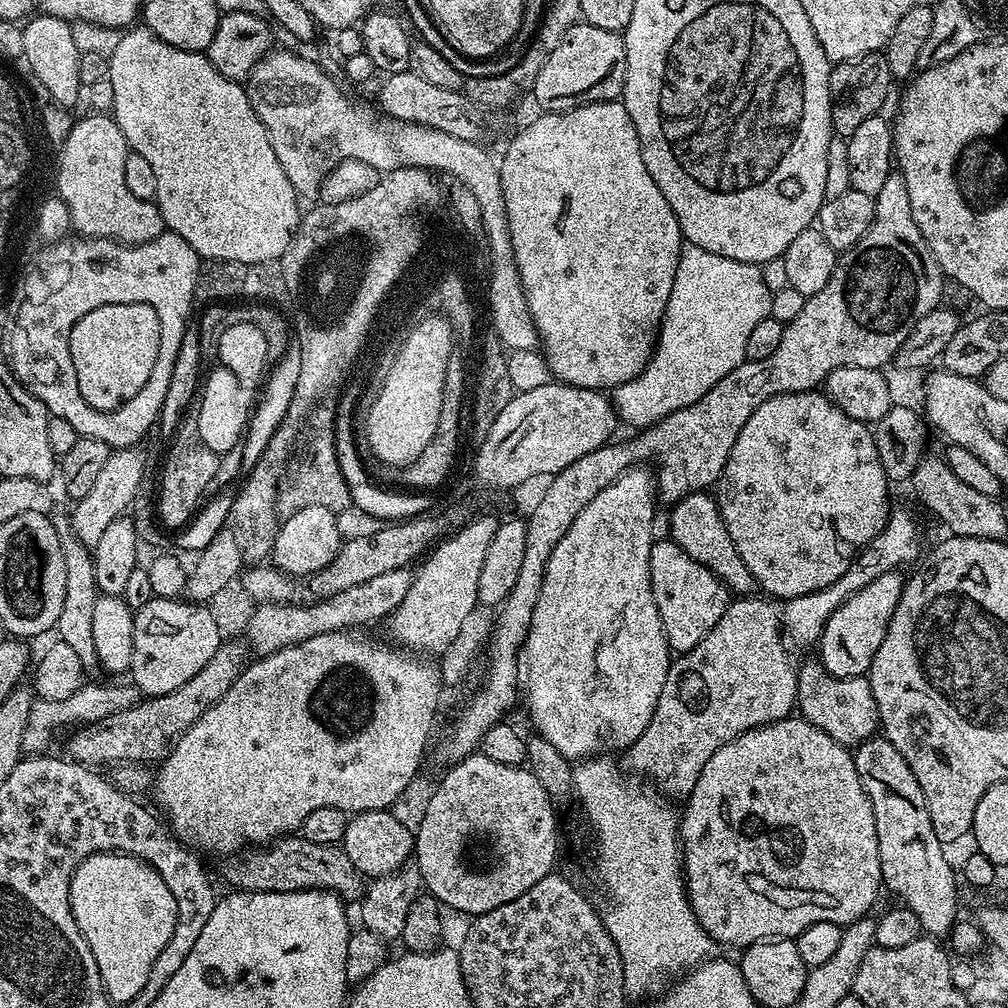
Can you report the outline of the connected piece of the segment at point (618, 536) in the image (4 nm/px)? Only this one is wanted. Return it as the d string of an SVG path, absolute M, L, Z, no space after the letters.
M633 466L623 472L617 480L610 482L610 486L598 490L598 494L594 494L594 498L586 502L582 514L578 514L578 518L570 522L570 530L562 534L562 542L558 542L558 546L554 546L550 554L550 562L542 578L542 590L538 594L538 602L534 606L534 614L528 627L528 639L522 649L523 663L528 663L528 712L532 715L533 726L536 727L533 729L569 762L583 762L589 757L607 753L607 748L628 749L642 734L642 730L650 726L650 718L654 718L662 686L666 686L668 667L673 662L650 582L650 550L654 543L652 527L656 524L658 484L653 473L646 469L644 466Z

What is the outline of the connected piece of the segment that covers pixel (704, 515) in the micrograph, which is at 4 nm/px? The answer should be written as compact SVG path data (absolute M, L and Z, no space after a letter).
M707 491L690 492L678 503L671 505L670 512L672 512L672 517L668 520L668 528L672 531L669 532L670 539L682 550L686 550L686 554L690 554L694 562L706 566L706 570L714 573L728 587L729 593L737 597L751 596L757 591L758 585L754 574L746 570L746 562L742 562L730 533L726 531L726 522L722 522L722 514L716 505L715 495Z

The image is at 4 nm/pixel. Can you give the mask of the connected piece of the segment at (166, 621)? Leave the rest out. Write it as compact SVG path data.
M154 598L134 612L134 650L130 669L131 683L145 697L170 694L178 686L190 682L220 648L220 624L211 607L184 598L162 600Z

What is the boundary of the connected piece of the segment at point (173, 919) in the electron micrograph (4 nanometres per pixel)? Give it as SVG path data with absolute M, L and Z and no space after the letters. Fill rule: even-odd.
M100 853L84 859L72 873L70 888L71 912L79 930L94 954L108 999L122 1006L142 990L158 955L173 937L177 925L177 902L161 875L151 864L124 853Z

